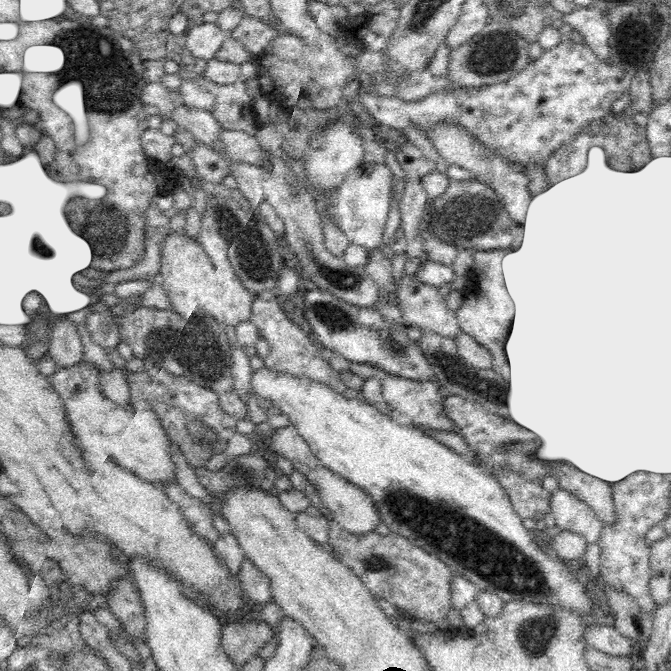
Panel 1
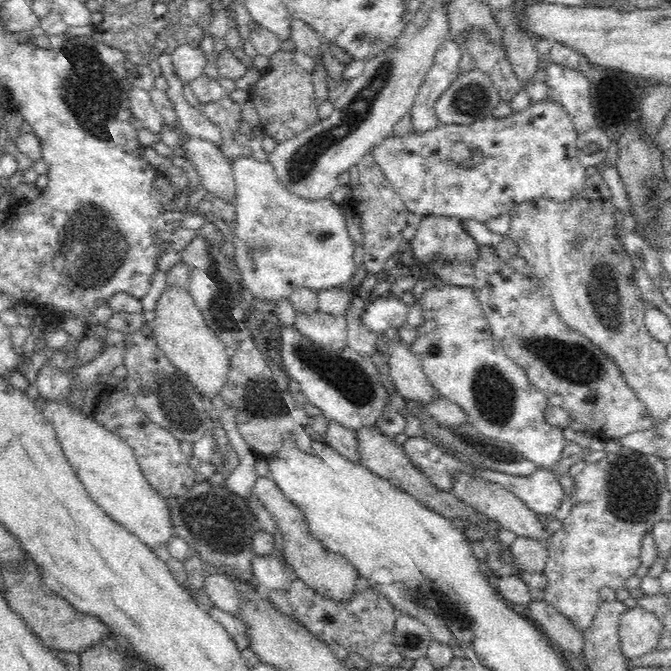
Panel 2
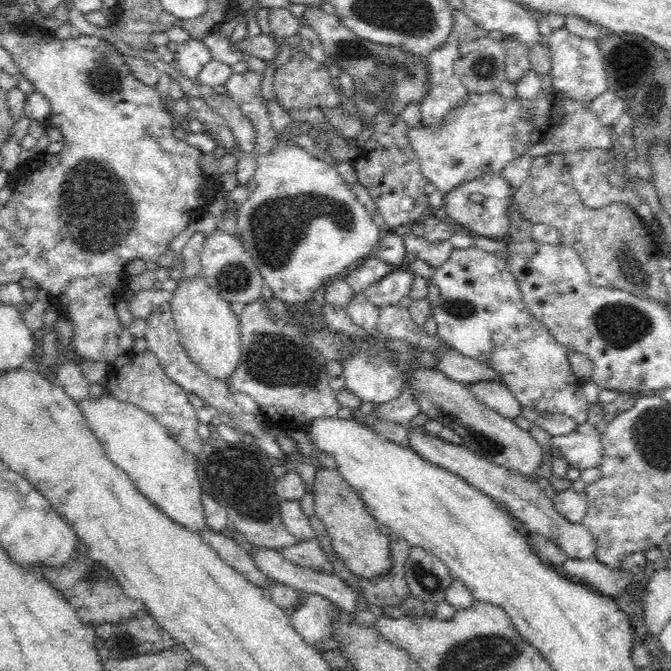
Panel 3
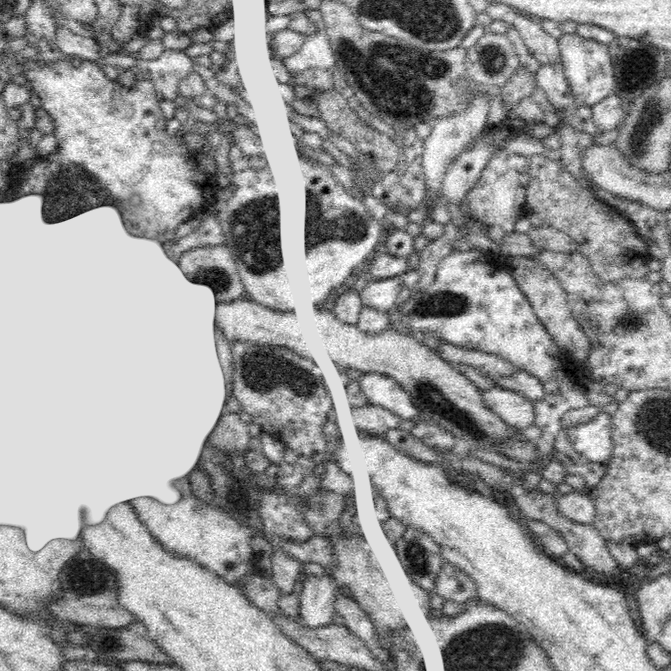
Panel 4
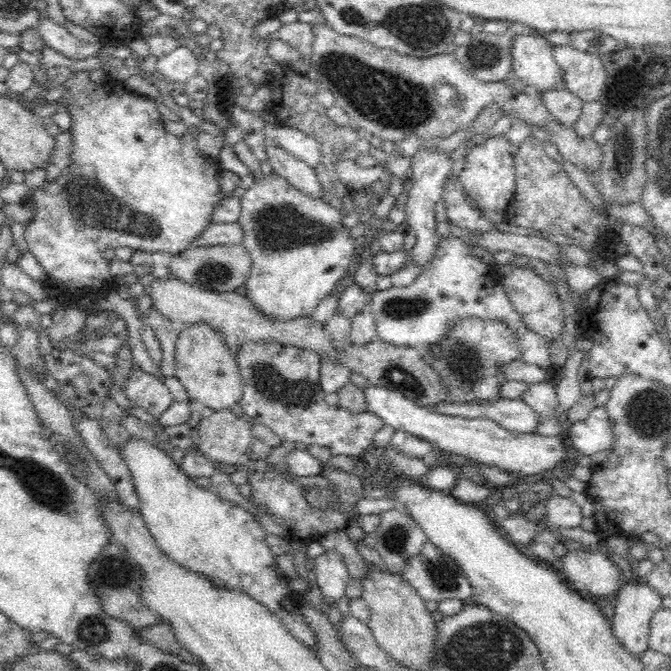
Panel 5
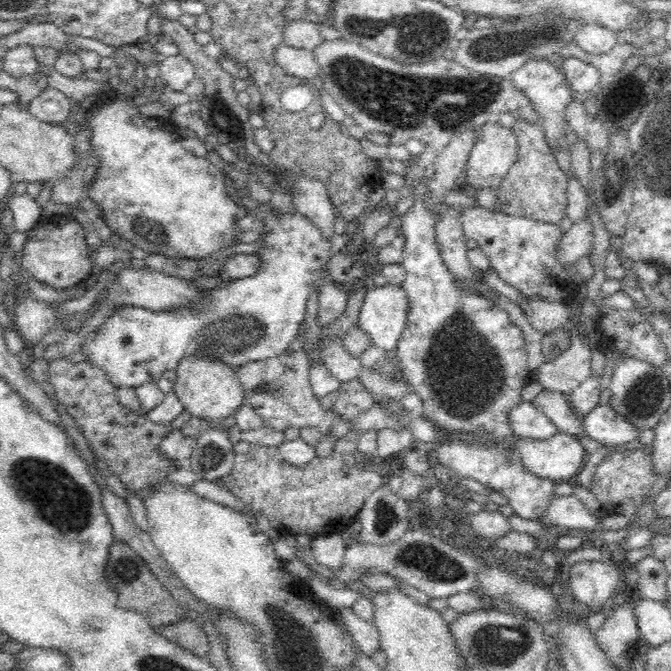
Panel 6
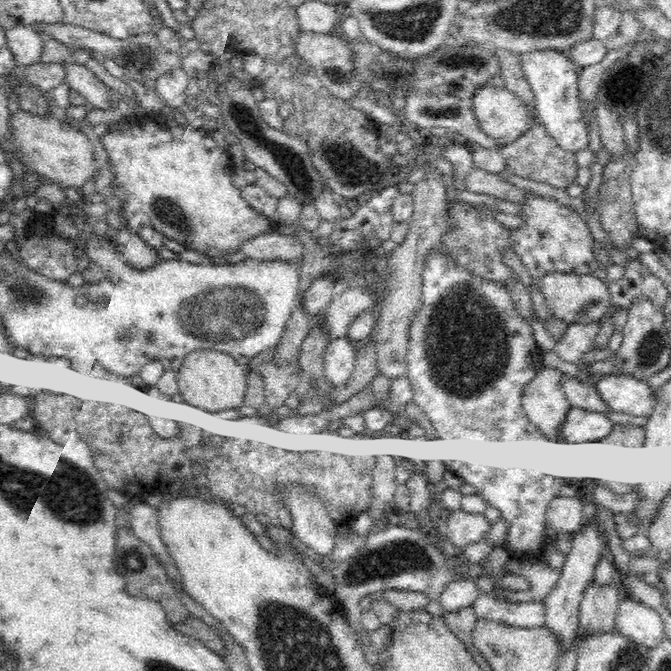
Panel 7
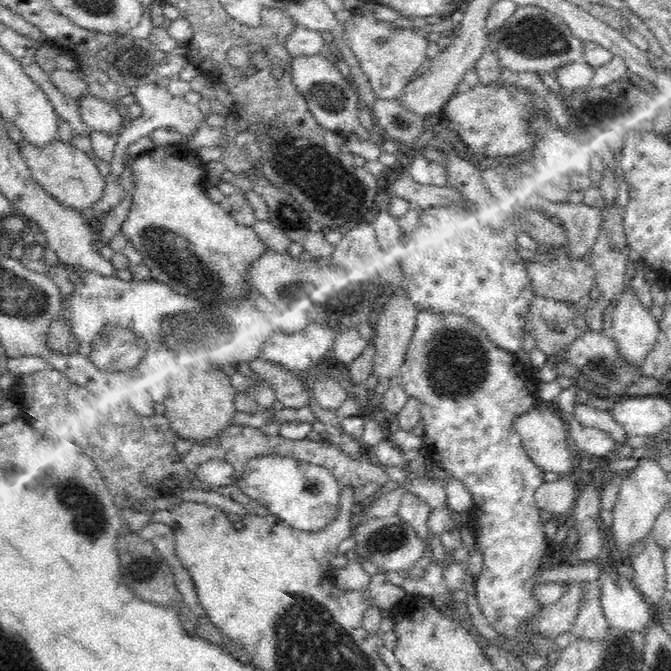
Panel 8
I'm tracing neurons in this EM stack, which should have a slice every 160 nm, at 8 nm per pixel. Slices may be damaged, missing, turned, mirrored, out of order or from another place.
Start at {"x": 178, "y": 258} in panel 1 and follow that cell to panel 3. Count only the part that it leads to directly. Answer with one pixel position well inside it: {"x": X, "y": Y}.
{"x": 208, "y": 326}

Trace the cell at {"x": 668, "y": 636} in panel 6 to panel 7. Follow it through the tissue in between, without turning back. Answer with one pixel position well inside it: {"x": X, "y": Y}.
{"x": 643, "y": 625}

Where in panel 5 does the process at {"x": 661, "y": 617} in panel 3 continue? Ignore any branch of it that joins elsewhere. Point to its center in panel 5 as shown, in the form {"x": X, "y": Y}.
{"x": 637, "y": 603}

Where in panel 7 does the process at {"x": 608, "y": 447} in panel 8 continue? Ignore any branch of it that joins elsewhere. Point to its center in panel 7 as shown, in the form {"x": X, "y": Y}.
{"x": 579, "y": 427}

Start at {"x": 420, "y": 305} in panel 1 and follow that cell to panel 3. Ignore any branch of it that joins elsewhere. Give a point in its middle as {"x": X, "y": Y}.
{"x": 460, "y": 368}

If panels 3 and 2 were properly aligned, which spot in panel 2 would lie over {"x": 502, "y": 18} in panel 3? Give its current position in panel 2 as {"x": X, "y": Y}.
{"x": 488, "y": 55}

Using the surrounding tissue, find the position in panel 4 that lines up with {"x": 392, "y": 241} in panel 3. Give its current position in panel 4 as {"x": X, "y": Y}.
{"x": 399, "y": 239}

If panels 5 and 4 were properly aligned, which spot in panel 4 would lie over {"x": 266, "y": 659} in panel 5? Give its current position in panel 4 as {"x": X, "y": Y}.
{"x": 253, "y": 663}

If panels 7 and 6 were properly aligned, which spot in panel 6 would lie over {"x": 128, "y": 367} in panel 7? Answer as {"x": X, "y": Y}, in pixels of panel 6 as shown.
{"x": 122, "y": 388}

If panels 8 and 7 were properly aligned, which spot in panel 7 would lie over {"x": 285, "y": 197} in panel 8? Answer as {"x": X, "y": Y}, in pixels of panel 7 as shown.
{"x": 302, "y": 175}

